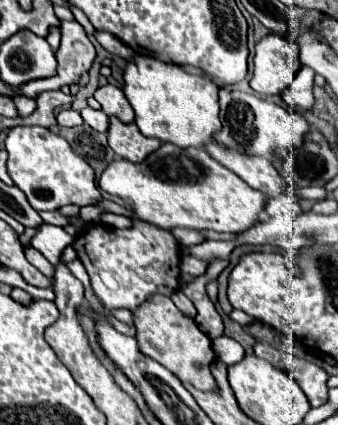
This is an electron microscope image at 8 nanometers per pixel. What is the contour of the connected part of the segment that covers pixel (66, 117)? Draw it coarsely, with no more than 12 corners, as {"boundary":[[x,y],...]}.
{"boundary":[[60,111],[56,115],[60,127],[78,127],[84,123],[78,111]]}

